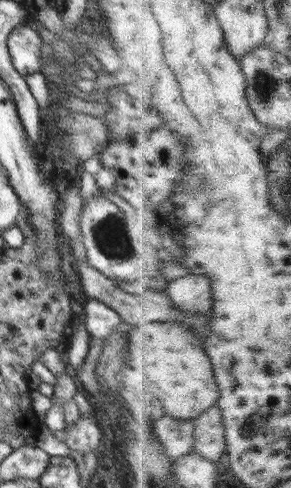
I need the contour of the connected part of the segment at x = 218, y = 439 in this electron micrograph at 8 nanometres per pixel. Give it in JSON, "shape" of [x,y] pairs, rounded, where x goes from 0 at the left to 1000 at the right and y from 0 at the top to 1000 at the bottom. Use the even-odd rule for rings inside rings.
{"shape":[[[756,828],[687,850],[674,865],[670,922],[704,936],[753,945],[784,920],[780,871]]]}

